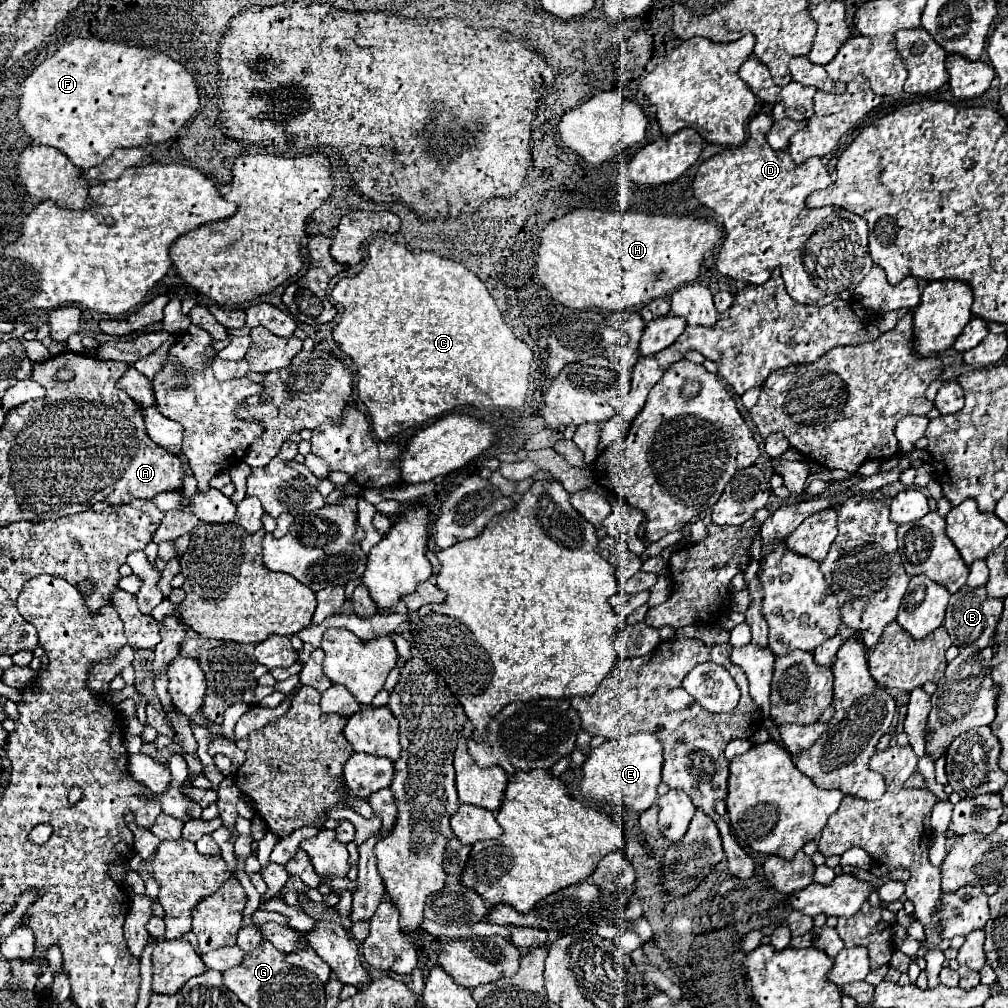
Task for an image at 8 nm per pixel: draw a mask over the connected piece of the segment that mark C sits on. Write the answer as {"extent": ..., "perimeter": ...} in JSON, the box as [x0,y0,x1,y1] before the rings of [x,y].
{"extent":[332,238,532,440],"perimeter":[[[372,238],[366,244],[366,252],[368,252],[368,260],[366,260],[364,268],[352,278],[340,278],[336,282],[336,286],[332,288],[334,304],[342,308],[342,318],[340,318],[338,326],[332,330],[332,336],[340,344],[340,348],[356,364],[358,396],[366,404],[366,408],[370,412],[370,418],[372,418],[374,434],[380,440],[386,440],[386,438],[390,438],[390,436],[406,430],[406,428],[422,424],[424,420],[436,418],[440,414],[446,414],[448,410],[454,410],[456,406],[474,404],[478,408],[488,408],[488,406],[518,408],[518,406],[524,404],[524,398],[526,398],[526,392],[528,392],[528,368],[530,368],[530,360],[532,360],[532,350],[518,336],[514,336],[514,332],[508,328],[508,324],[504,322],[498,306],[494,304],[494,298],[488,292],[488,288],[478,280],[478,276],[474,272],[470,272],[460,262],[448,260],[444,256],[438,256],[438,254],[430,252],[430,250],[414,252],[414,250],[406,248],[406,244],[400,244],[400,242],[394,242],[394,240],[386,240],[386,238]]]}

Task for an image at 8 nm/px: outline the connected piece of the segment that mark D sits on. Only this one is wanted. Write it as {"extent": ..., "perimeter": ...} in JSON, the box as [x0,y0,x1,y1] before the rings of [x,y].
{"extent":[694,114,874,304],"perimeter":[[[758,114],[748,123],[749,137],[744,144],[726,148],[724,152],[712,156],[704,164],[700,164],[694,178],[694,196],[700,204],[714,210],[724,218],[726,238],[722,242],[716,268],[720,274],[730,276],[734,280],[744,280],[750,284],[762,284],[770,278],[774,268],[782,270],[782,280],[786,284],[788,294],[802,304],[830,304],[836,298],[850,300],[854,288],[874,266],[868,252],[868,226],[862,218],[852,218],[852,224],[846,228],[824,228],[820,232],[820,248],[804,248],[808,238],[816,232],[816,226],[810,224],[810,212],[806,212],[806,196],[816,190],[831,187],[834,182],[822,164],[820,158],[808,158],[804,164],[794,164],[786,150],[772,150],[766,142],[766,134],[772,128],[772,118],[768,114]]]}

